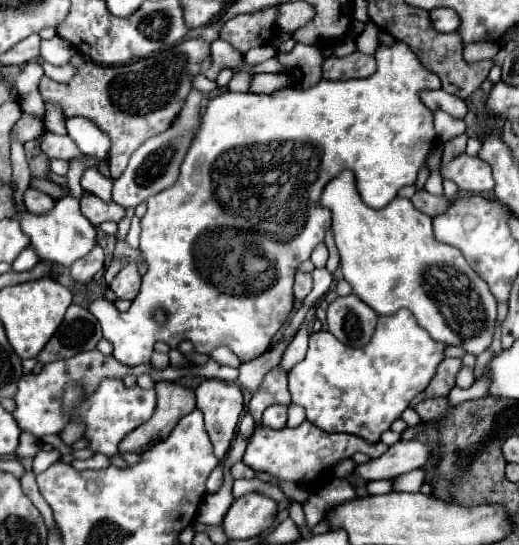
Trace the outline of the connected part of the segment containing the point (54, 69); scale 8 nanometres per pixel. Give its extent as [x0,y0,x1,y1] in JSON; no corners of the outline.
[43,62,73,82]

